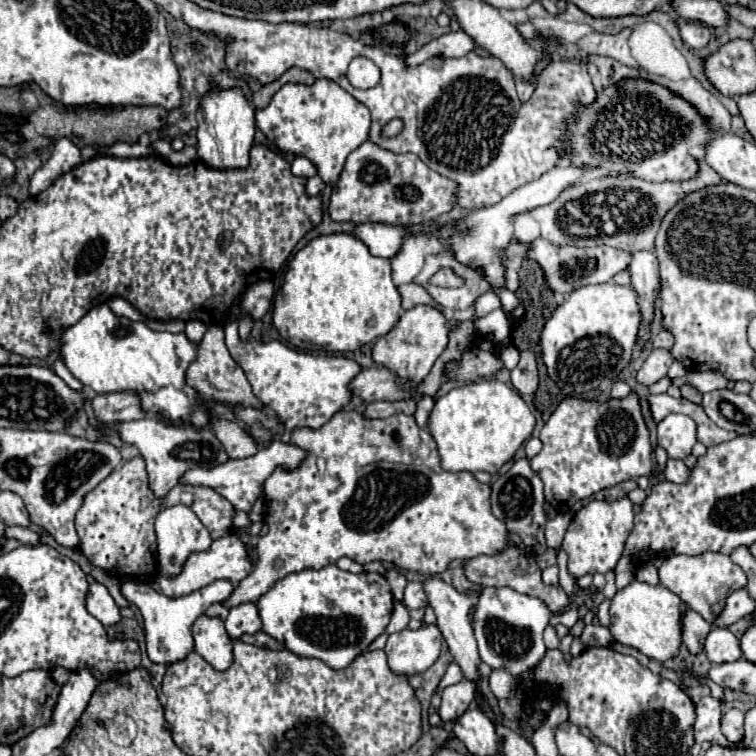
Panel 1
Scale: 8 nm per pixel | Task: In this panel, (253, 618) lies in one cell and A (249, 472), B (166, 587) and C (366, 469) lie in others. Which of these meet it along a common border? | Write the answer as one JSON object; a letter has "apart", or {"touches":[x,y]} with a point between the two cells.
{"A":"apart","B":"apart","C":{"touches":[243,603]}}

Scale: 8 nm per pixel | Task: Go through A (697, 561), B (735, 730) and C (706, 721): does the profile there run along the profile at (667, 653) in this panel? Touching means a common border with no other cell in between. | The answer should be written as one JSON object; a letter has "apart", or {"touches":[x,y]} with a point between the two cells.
{"A":{"touches":[674,593]},"B":"apart","C":"apart"}

